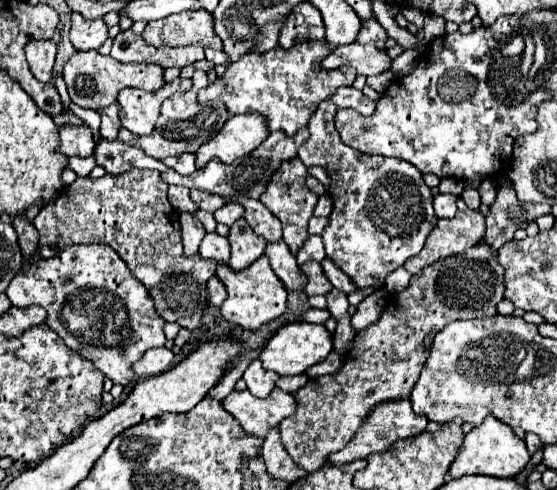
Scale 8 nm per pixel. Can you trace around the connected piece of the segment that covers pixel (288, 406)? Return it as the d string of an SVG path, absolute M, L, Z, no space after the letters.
M274 388L268 398L256 398L248 390L232 390L222 406L240 422L246 432L264 438L266 432L278 426L282 418L294 414L296 400L292 394L280 388Z

